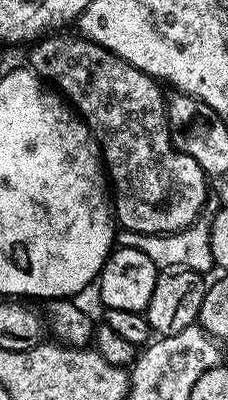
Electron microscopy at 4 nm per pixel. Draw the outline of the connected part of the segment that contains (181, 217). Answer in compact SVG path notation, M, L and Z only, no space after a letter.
M52 33L41 38L33 46L37 47L29 53L26 63L41 79L59 88L63 98L92 130L93 137L100 144L100 153L110 180L110 191L114 196L115 222L125 231L143 235L168 235L171 231L181 231L195 223L201 218L203 211L200 210L208 199L210 179L198 161L194 161L194 157L172 146L168 132L166 95L160 92L161 84L151 75L122 61L122 57L110 49L98 45L93 39L84 38L83 34L60 34L64 33Z

